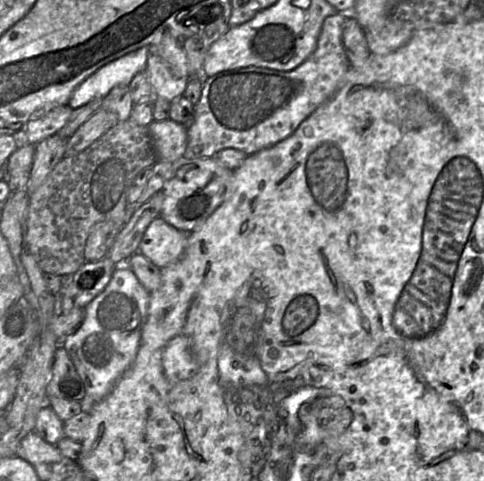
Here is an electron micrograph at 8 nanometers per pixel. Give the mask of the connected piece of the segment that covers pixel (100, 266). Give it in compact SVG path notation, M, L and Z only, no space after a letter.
M104 257L96 262L85 262L75 273L65 277L60 289L61 312L68 314L73 308L84 308L108 285L116 264Z

